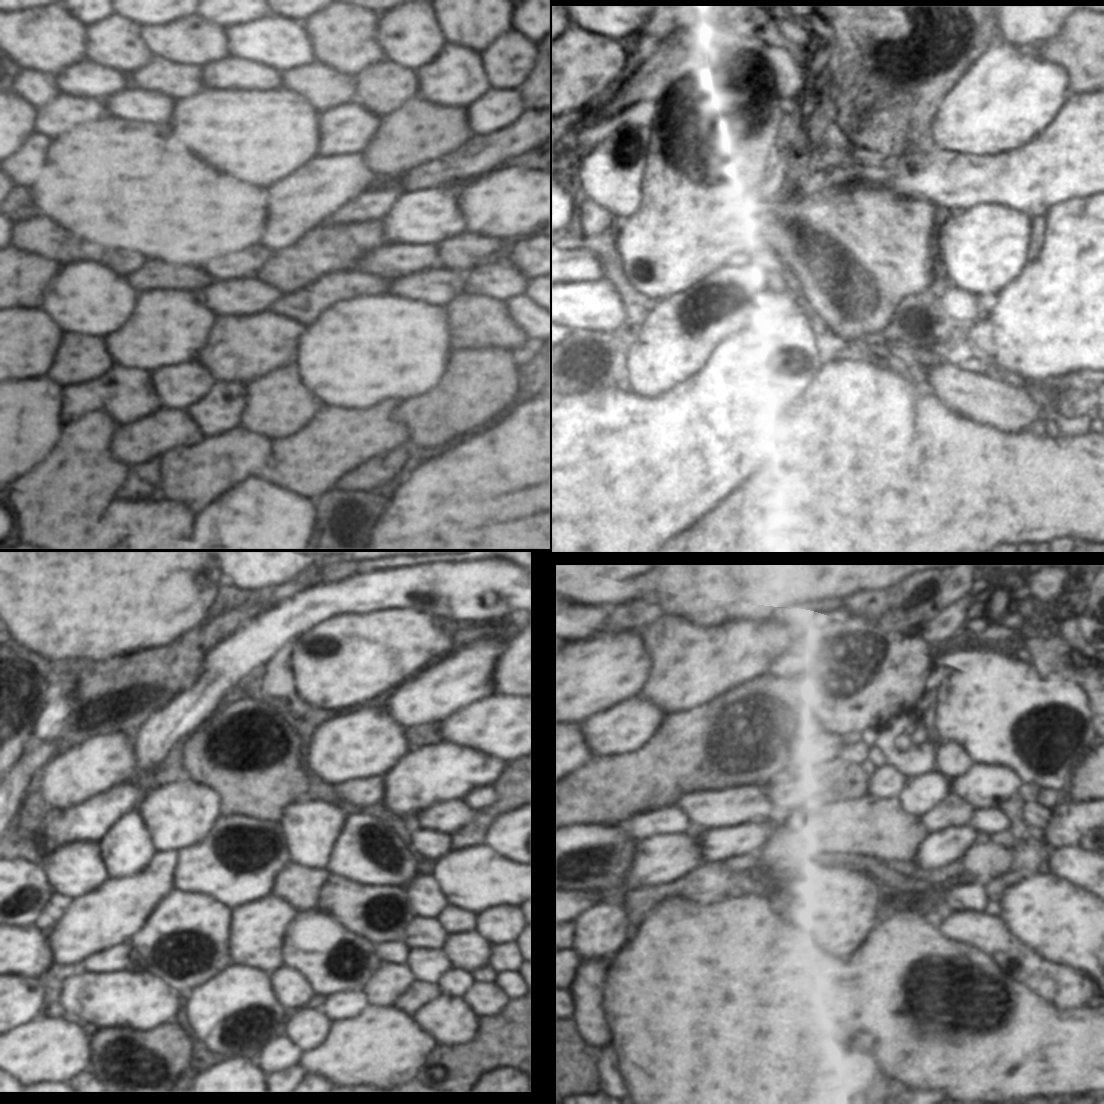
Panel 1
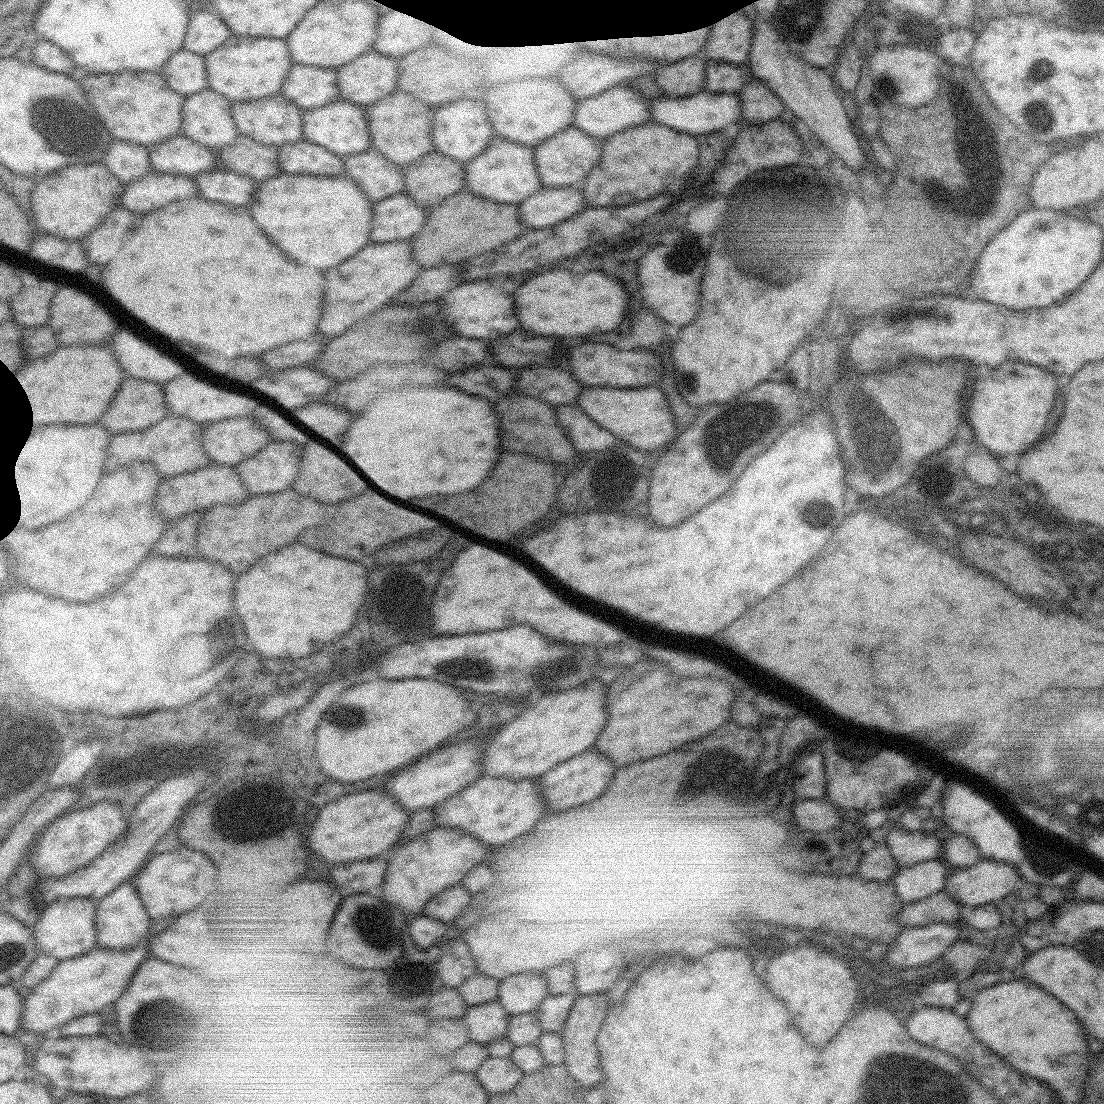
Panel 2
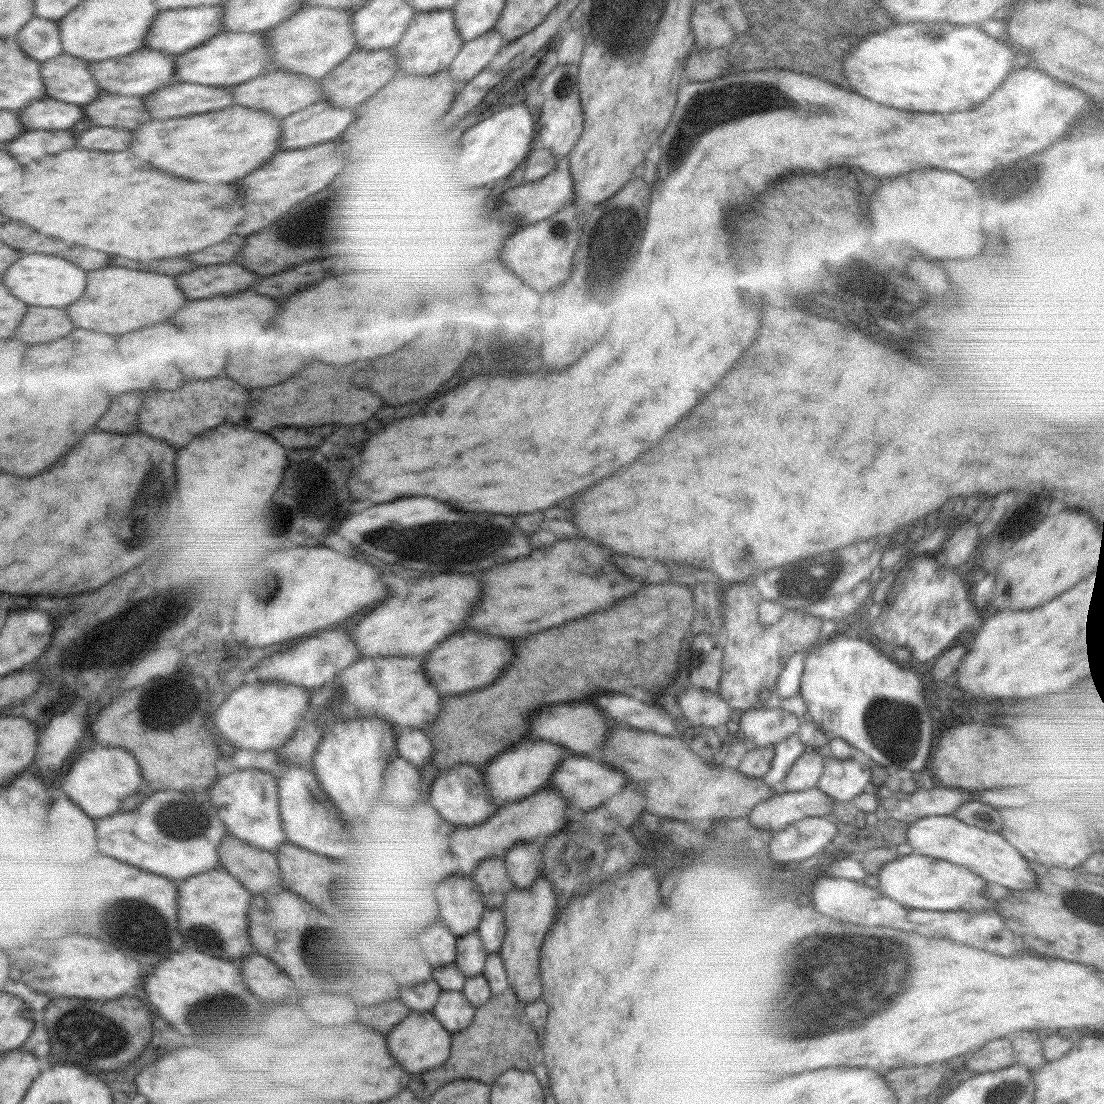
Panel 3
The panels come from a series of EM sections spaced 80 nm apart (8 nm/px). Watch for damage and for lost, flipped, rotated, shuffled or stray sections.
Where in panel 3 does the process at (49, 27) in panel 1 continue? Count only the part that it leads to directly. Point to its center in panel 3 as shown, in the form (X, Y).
(4, 80)

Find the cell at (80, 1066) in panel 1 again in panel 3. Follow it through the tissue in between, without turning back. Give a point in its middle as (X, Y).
(2, 1023)

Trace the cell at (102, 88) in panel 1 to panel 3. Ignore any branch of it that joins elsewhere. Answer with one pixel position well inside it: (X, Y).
(44, 115)

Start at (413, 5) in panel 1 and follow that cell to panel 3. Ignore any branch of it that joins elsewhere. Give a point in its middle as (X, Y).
(385, 21)

